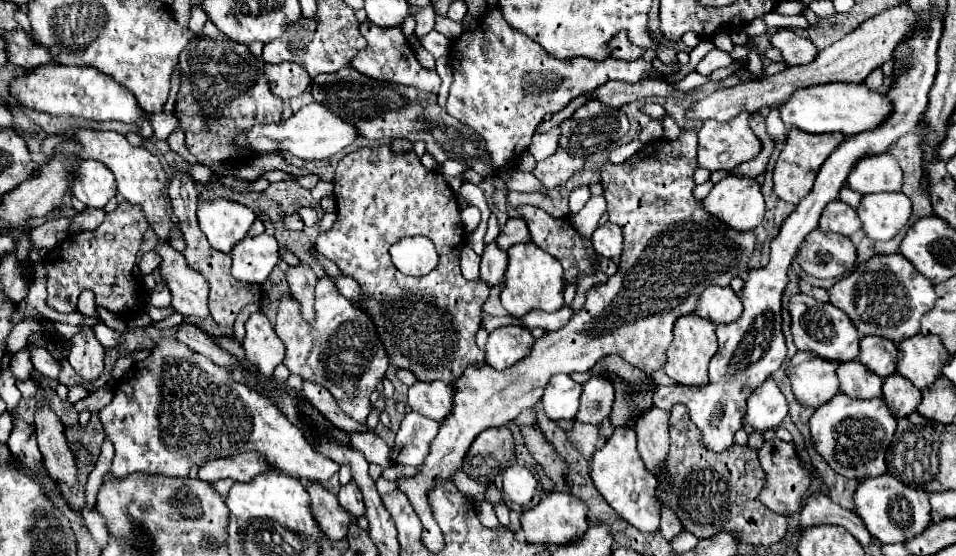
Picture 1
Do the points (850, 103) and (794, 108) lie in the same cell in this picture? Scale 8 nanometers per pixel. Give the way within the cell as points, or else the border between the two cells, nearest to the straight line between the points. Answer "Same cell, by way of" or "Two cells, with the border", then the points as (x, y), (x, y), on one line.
Same cell, by way of (822, 108)

